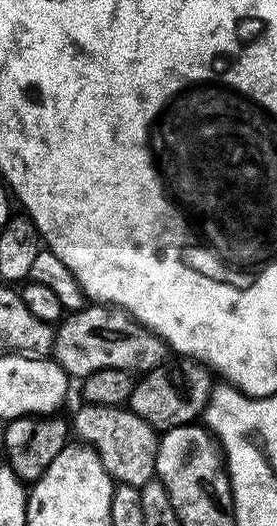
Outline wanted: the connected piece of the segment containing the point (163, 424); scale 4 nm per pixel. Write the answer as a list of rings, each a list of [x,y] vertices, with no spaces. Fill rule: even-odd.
[[[181,357],[176,361],[180,362],[168,360],[164,365],[147,371],[137,381],[134,392],[126,403],[129,410],[142,416],[142,420],[146,420],[146,424],[153,426],[157,432],[195,423],[208,407],[212,395],[213,371],[203,362],[195,362],[193,358]]]

